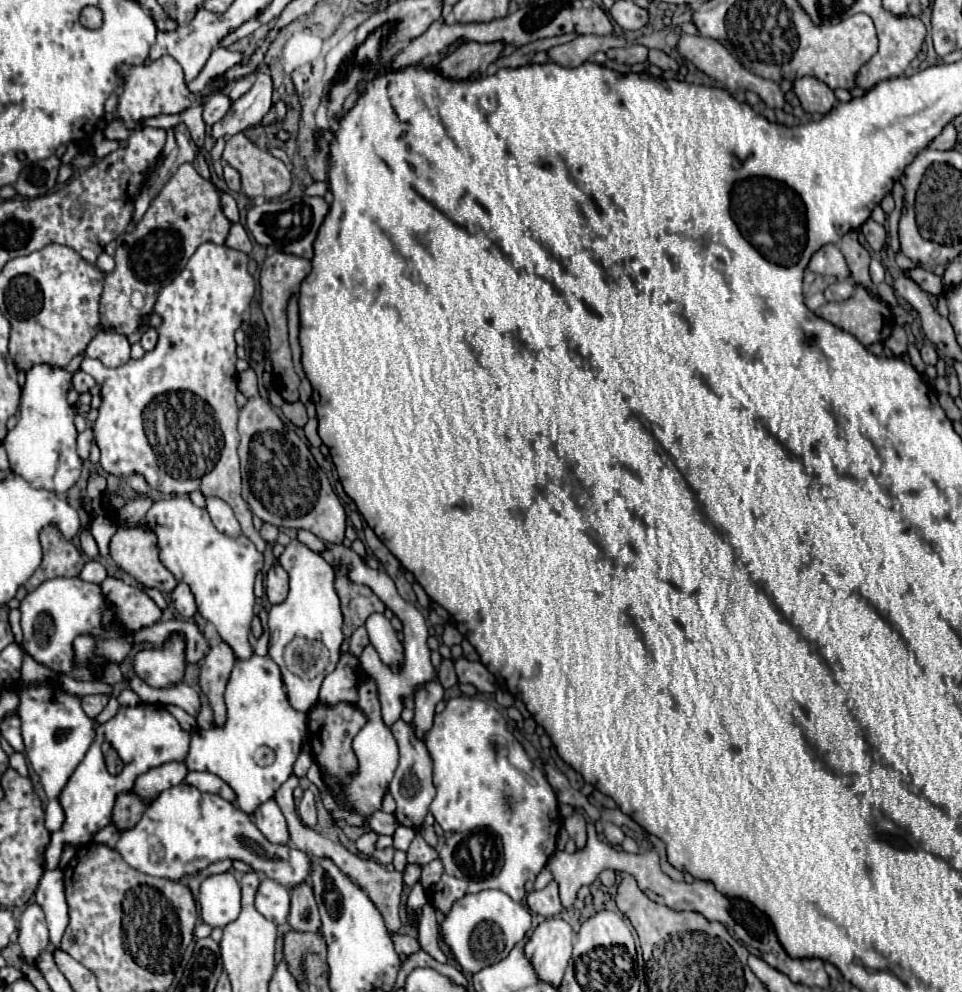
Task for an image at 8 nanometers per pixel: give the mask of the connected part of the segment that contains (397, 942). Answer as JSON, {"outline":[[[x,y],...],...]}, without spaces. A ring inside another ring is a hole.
{"outline":[[[390,934],[392,940],[394,940],[394,946],[396,946],[396,952],[398,954],[414,954],[420,950],[420,944],[416,938],[412,936],[402,936],[402,934]]]}

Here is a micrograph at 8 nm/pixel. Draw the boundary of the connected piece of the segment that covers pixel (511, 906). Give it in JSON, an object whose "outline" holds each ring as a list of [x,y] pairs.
{"outline":[[[482,890],[456,900],[452,904],[452,910],[444,916],[440,932],[450,948],[450,954],[462,966],[462,970],[468,974],[476,974],[482,968],[506,958],[514,944],[518,944],[524,938],[530,924],[530,912],[522,904],[512,902],[508,894],[500,890]]]}

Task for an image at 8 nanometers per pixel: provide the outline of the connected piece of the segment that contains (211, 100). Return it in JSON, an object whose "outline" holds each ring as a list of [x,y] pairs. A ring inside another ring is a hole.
{"outline":[[[226,88],[210,94],[208,100],[206,100],[206,108],[204,108],[204,122],[206,122],[206,126],[214,126],[218,120],[222,120],[226,116],[230,104],[232,104],[232,100],[228,98]]]}

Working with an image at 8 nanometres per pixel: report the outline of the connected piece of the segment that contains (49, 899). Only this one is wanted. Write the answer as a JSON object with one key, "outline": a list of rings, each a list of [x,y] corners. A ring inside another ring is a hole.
{"outline":[[[46,870],[40,878],[40,884],[34,894],[36,904],[44,910],[48,930],[50,930],[50,942],[54,946],[60,946],[62,934],[68,926],[68,904],[64,896],[64,882],[62,882],[62,870]]]}

